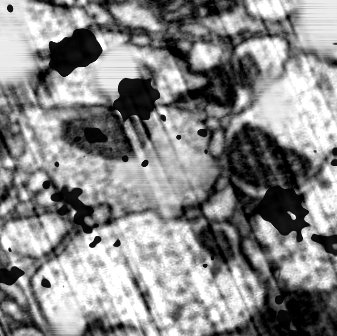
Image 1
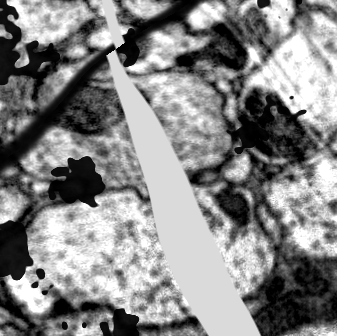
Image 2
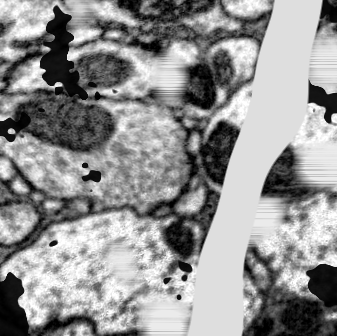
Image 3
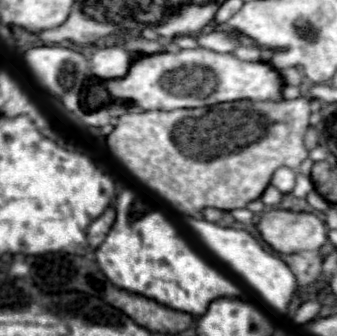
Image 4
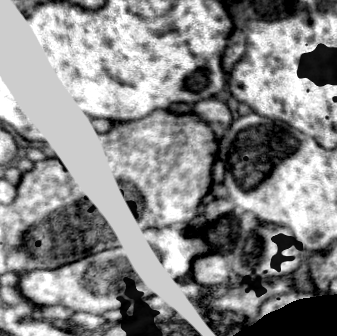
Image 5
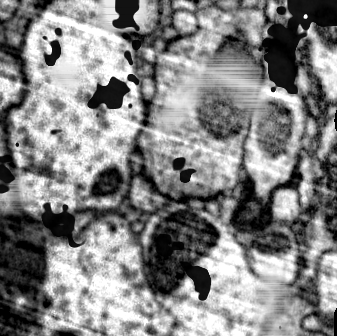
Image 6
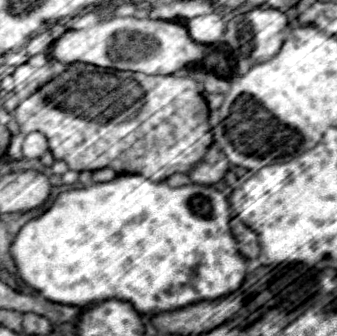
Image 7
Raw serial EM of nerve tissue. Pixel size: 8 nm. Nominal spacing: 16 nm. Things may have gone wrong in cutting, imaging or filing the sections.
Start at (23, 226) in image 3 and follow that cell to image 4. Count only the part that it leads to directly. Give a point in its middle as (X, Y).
(288, 232)

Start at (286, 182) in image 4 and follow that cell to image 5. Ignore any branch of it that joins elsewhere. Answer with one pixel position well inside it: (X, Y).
(3, 191)

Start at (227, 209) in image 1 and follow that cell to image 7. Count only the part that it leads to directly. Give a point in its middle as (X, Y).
(202, 173)

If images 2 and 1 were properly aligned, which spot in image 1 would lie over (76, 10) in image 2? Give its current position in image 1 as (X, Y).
(74, 18)

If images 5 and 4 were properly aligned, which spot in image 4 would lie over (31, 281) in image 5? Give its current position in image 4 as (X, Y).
(267, 88)

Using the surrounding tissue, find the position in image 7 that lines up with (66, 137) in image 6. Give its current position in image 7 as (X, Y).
(160, 252)

